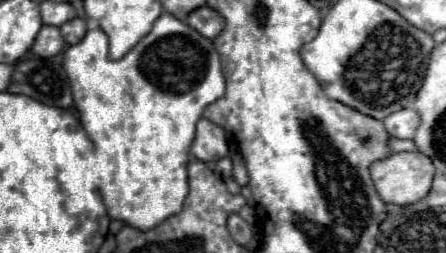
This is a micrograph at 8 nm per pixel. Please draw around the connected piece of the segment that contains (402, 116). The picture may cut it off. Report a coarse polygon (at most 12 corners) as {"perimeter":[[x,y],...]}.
{"perimeter":[[402,109],[384,119],[396,139],[414,139],[420,117]]}

